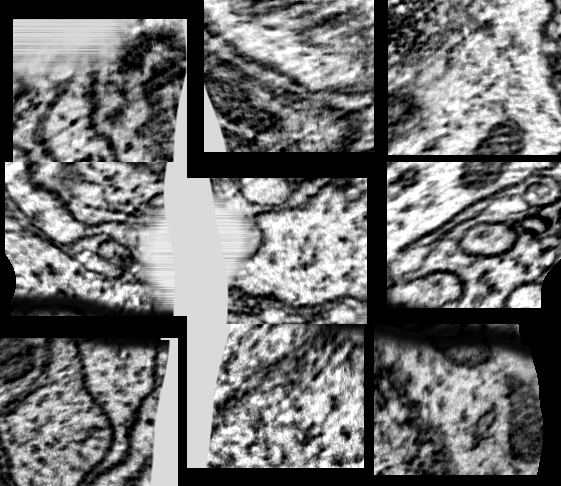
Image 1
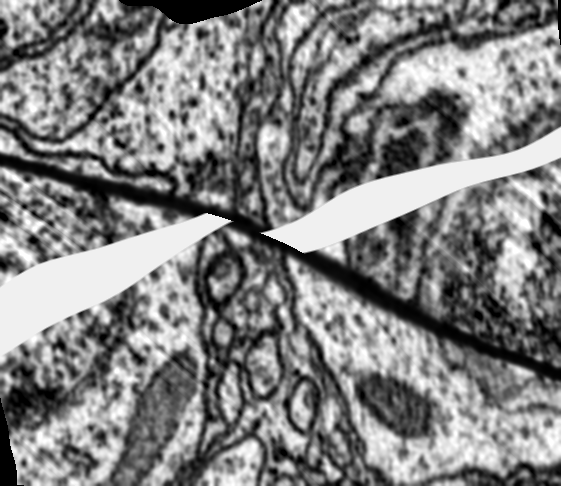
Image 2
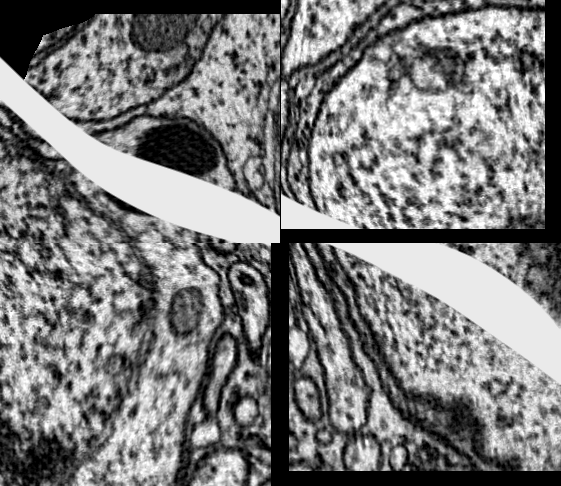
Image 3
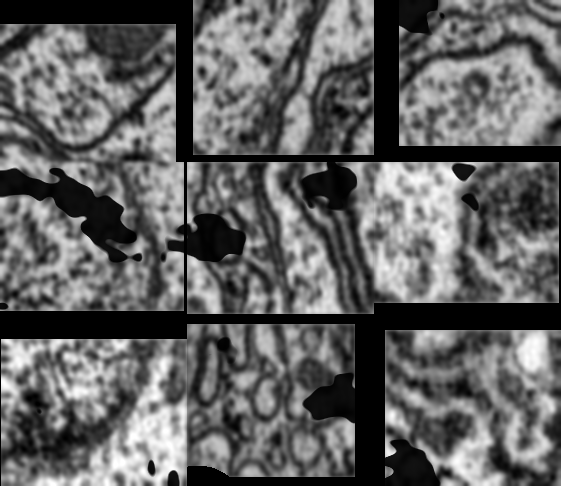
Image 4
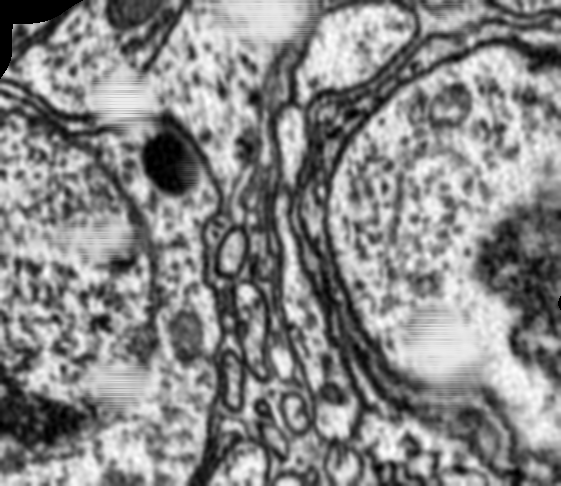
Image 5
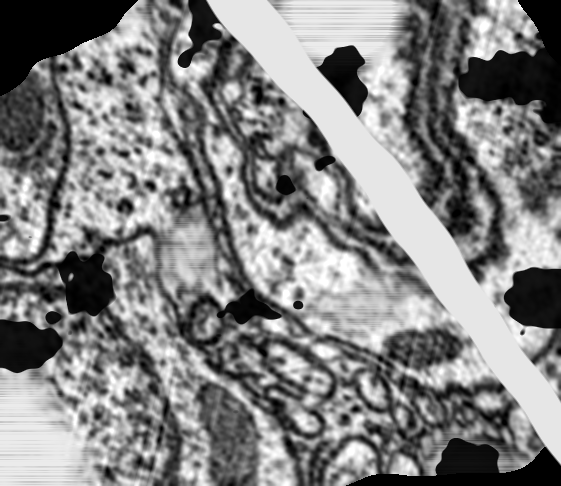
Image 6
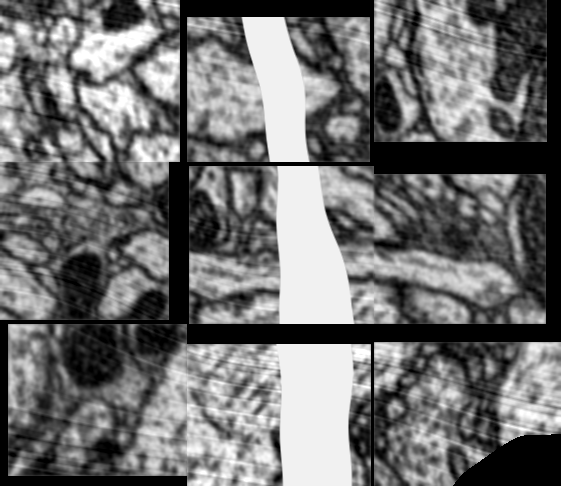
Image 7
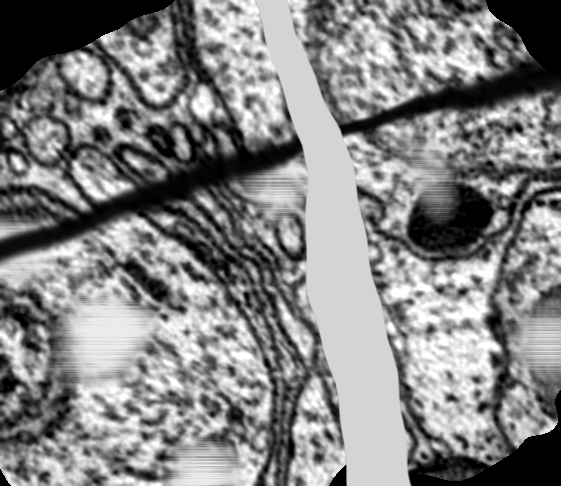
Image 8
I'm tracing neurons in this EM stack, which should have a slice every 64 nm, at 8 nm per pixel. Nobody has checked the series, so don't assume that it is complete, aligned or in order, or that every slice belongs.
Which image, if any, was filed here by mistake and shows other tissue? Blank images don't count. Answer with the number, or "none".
7

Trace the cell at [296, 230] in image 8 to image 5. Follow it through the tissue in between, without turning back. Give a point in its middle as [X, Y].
[234, 249]

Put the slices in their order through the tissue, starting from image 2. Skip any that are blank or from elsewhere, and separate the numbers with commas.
2, 1, 6, 4, 5, 3, 8

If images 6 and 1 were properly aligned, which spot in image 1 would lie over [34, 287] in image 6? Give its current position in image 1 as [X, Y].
[136, 460]

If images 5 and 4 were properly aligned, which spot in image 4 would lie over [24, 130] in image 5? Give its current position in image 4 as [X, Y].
[31, 156]

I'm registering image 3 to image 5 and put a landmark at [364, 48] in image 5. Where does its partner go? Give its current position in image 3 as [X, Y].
[334, 8]

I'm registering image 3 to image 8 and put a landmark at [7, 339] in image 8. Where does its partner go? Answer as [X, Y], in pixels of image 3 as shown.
[554, 258]

